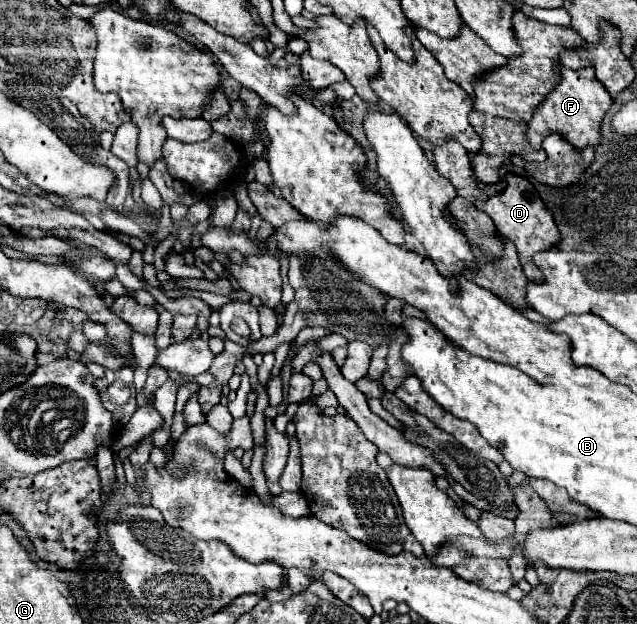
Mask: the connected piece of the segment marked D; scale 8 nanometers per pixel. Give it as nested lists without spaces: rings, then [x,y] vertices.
[[[507,175],[507,189],[501,195],[489,197],[489,201],[483,203],[481,207],[483,207],[483,213],[487,213],[493,219],[499,235],[515,243],[527,279],[529,281],[541,281],[541,271],[533,263],[533,255],[539,251],[555,247],[557,241],[561,239],[561,235],[559,235],[559,229],[553,221],[553,215],[545,209],[545,203],[541,201],[535,187],[523,177]]]

